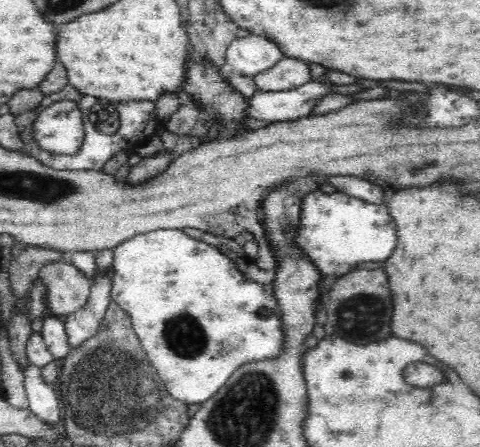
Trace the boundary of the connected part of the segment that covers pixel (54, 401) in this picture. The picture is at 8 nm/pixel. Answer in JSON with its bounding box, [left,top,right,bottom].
[23,363,61,427]

